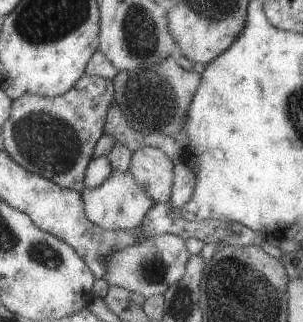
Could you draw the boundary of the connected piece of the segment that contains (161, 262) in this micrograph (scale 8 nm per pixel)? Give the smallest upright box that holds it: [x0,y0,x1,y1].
[105,234,192,298]

